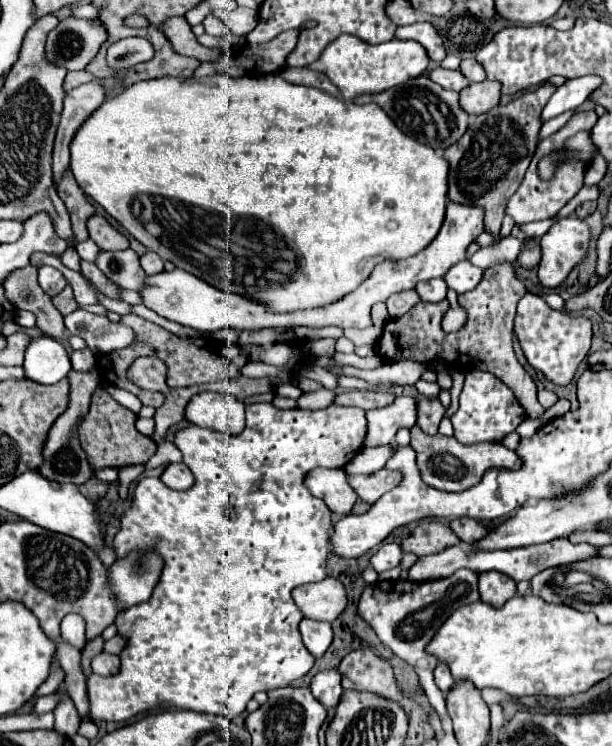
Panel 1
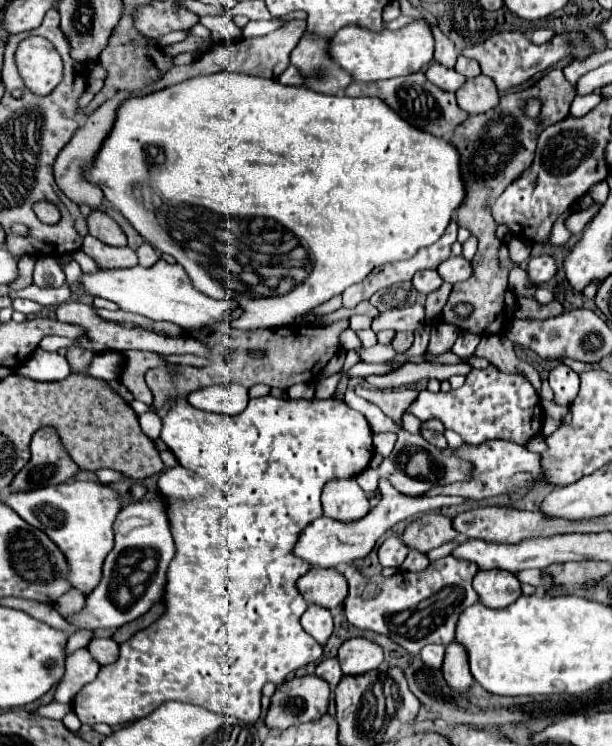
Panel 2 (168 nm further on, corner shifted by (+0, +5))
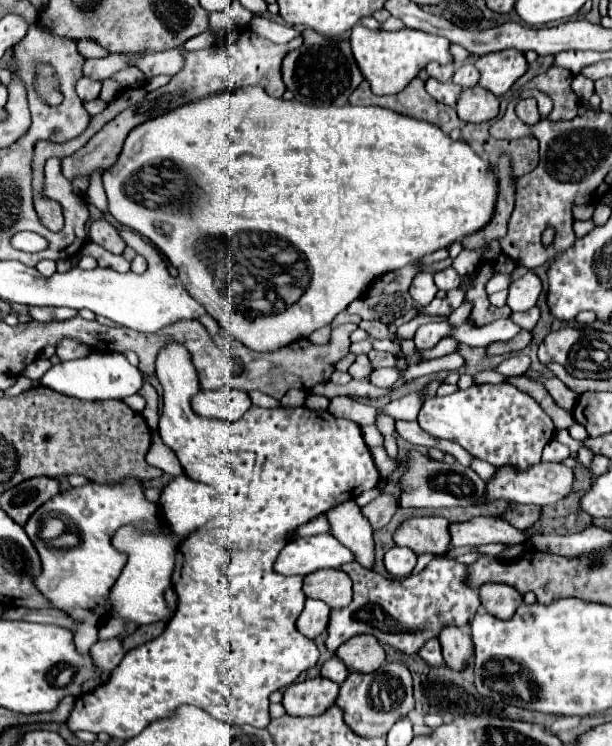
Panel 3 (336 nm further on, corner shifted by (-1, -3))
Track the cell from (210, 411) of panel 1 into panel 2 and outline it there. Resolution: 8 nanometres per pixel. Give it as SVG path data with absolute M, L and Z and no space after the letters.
M208 386L190 392L186 400L204 412L218 412L226 416L238 416L248 404L248 390L244 386Z

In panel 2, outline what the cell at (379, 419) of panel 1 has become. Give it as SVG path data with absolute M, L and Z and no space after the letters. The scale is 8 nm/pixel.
M492 364L484 370L472 370L466 376L464 386L458 390L438 394L422 390L418 398L410 404L408 412L420 418L422 422L430 418L442 420L444 426L458 432L466 444L482 444L486 440L508 440L524 444L542 426L542 406L536 390L532 390L532 384L524 376L504 374Z

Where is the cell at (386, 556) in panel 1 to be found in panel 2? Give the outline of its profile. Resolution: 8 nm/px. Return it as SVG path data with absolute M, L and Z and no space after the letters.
M396 536L386 538L378 548L378 560L382 566L400 566L406 554L408 554L408 546Z

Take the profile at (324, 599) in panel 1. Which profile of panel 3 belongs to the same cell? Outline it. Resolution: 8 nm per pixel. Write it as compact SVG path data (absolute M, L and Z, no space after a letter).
M317 570L303 578L303 592L309 598L327 602L331 608L343 608L351 602L351 578L339 570Z

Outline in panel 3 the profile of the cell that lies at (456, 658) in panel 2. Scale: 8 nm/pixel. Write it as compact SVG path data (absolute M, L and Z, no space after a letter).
M445 626L445 630L441 630L439 634L439 640L441 640L445 664L451 670L463 672L473 658L473 642L469 632L459 626Z

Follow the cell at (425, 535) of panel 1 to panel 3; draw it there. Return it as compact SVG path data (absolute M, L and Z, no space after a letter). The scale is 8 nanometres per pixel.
M421 516L405 520L395 532L397 546L407 546L415 554L445 554L451 546L449 522L441 516Z

